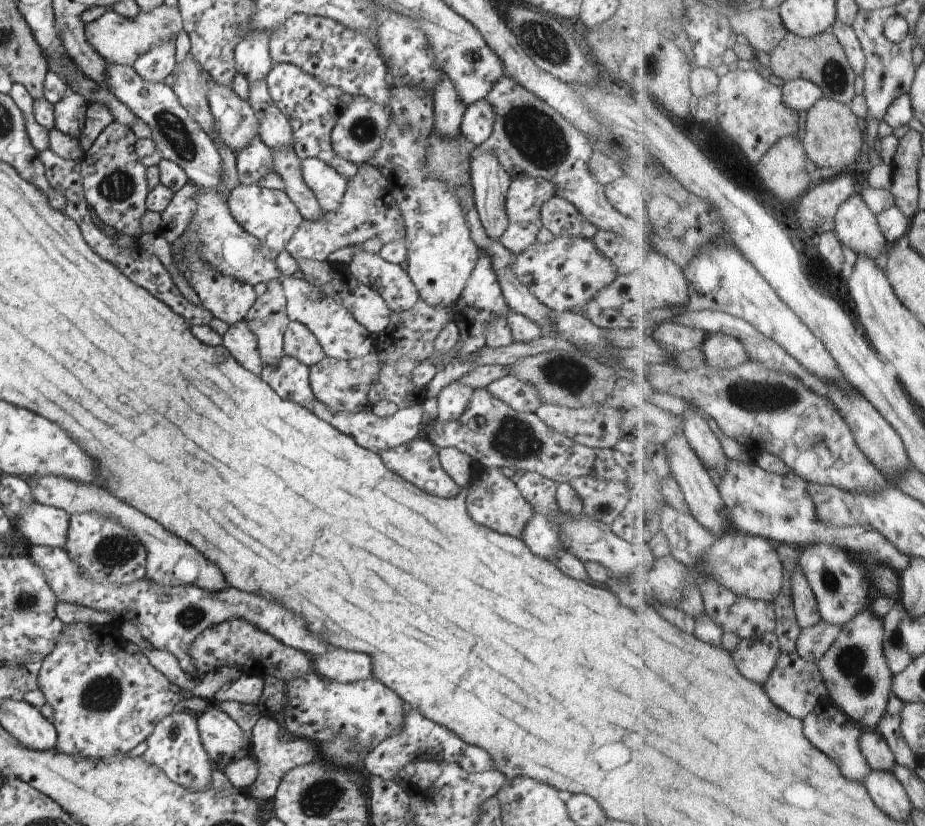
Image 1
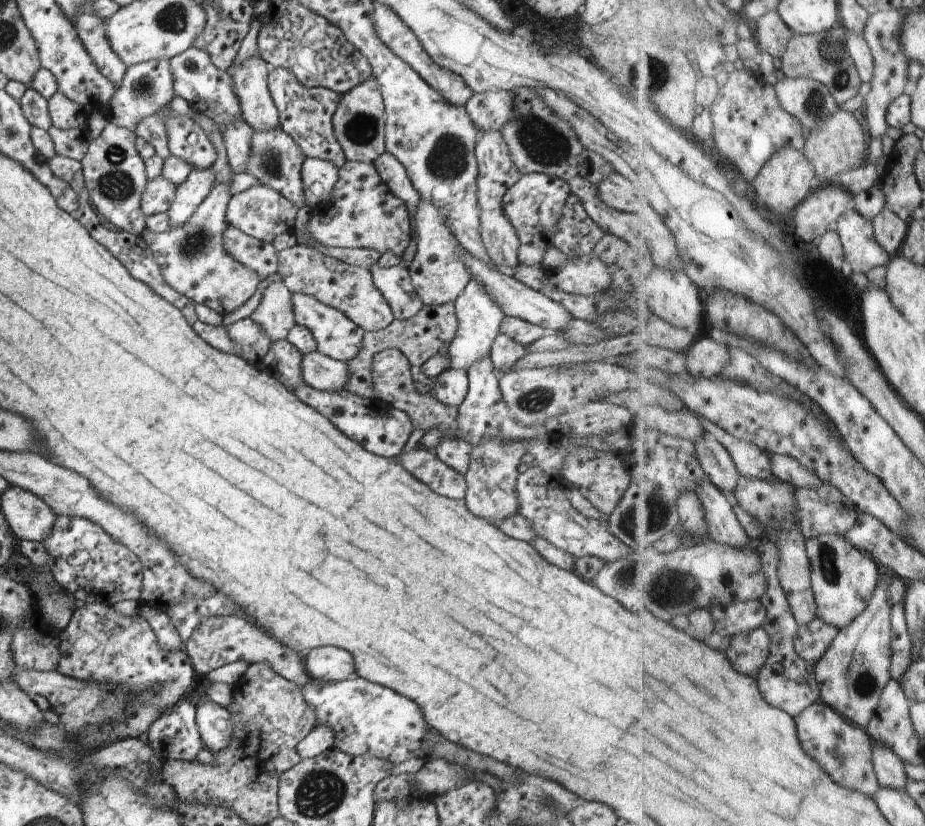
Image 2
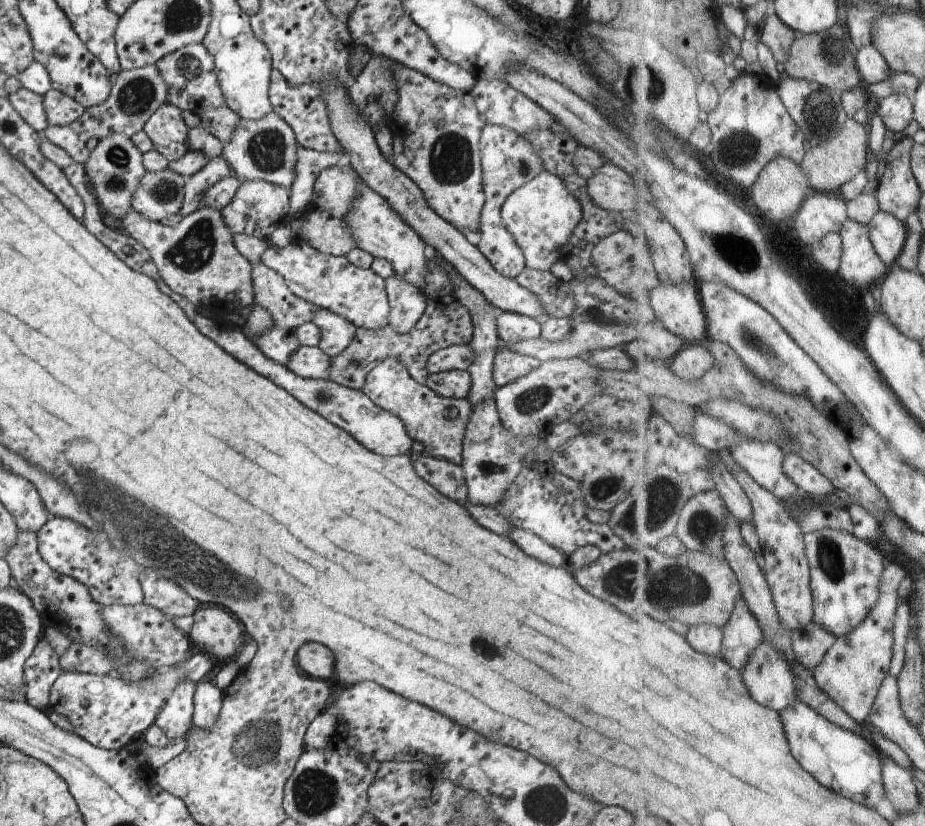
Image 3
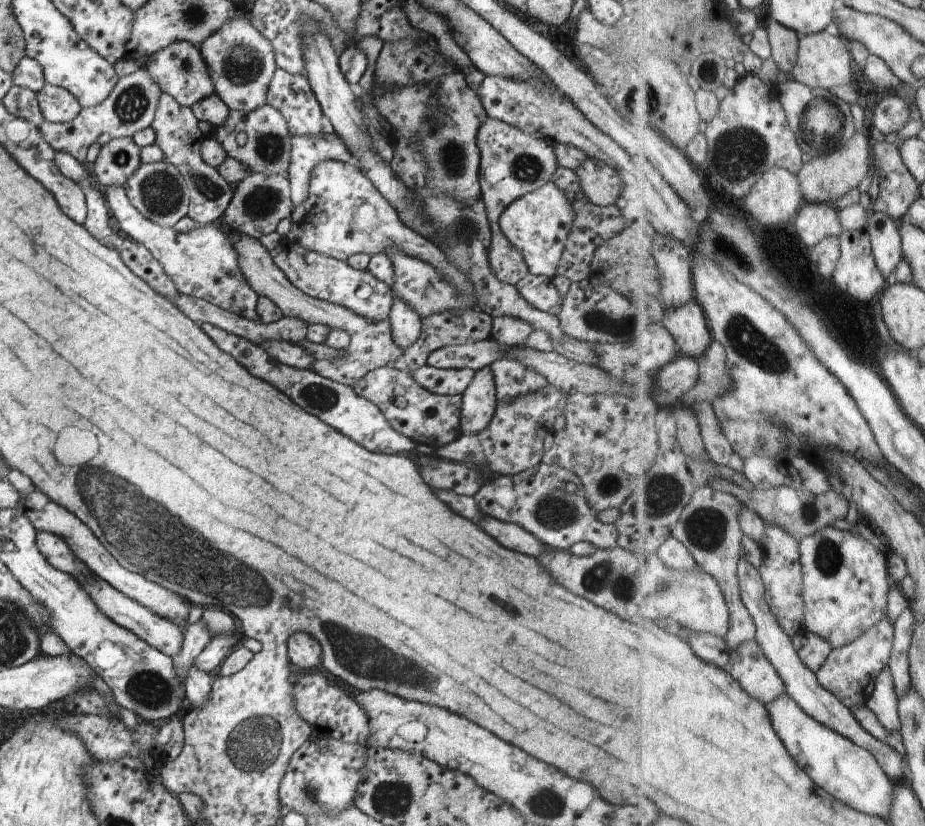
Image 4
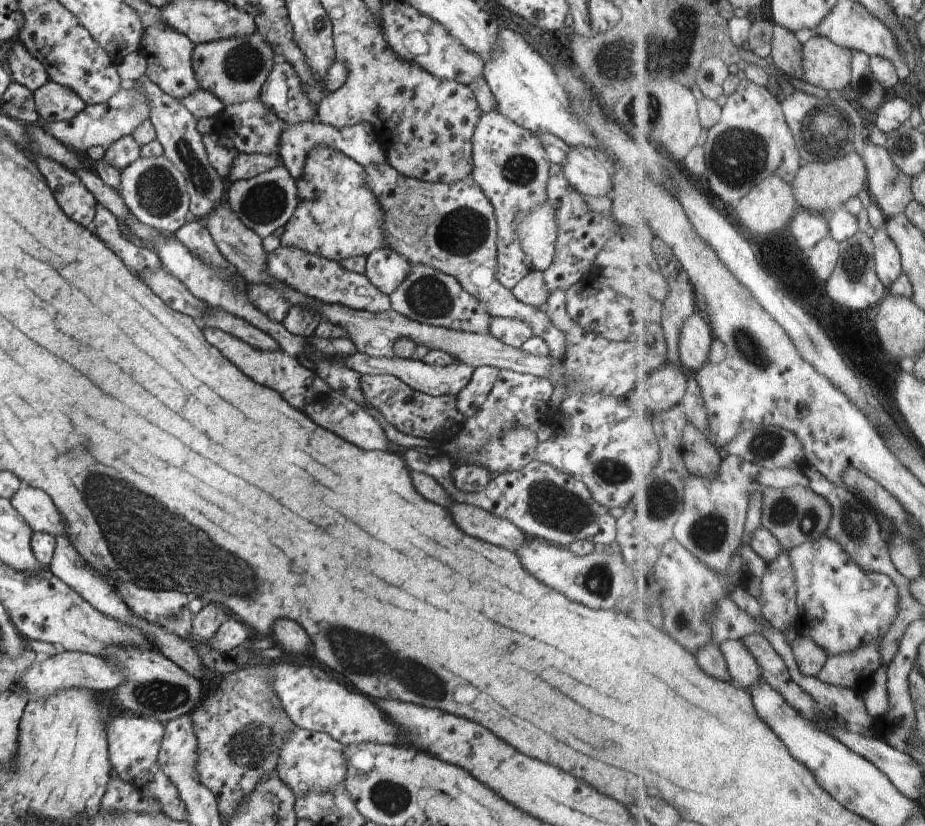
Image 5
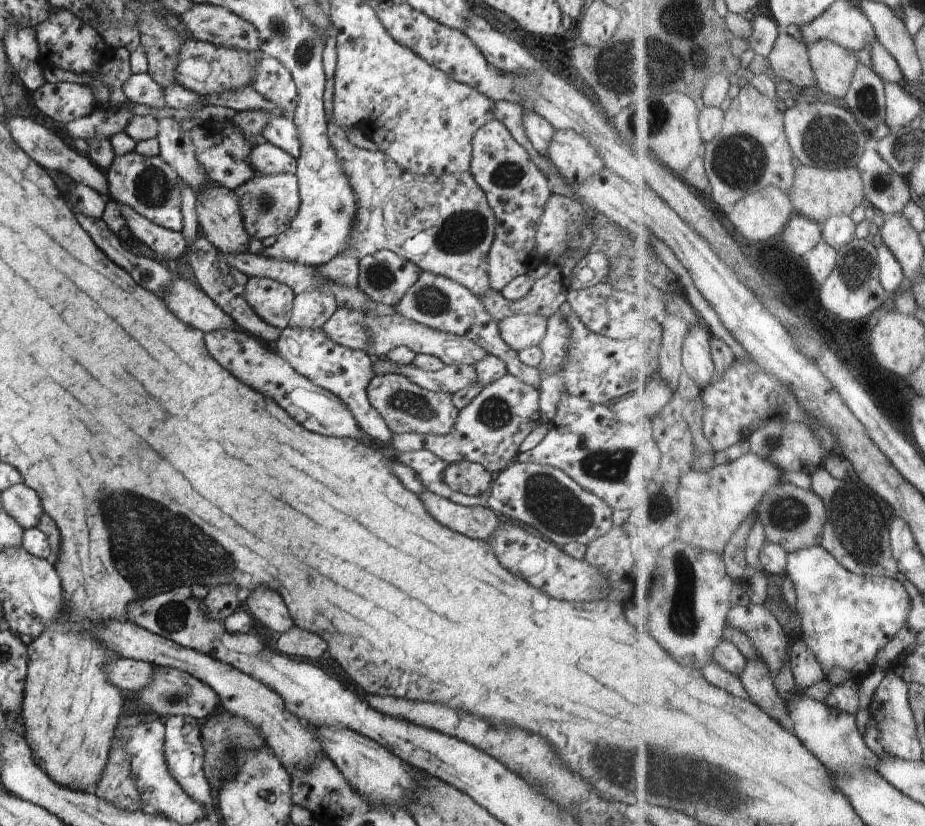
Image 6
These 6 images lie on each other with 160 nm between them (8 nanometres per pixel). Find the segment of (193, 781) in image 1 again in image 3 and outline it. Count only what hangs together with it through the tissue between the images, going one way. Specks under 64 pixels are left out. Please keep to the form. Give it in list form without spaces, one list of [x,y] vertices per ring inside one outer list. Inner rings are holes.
[[[188,678],[188,680],[182,680],[178,684],[176,680],[176,688],[174,692],[169,696],[167,702],[163,705],[163,708],[159,711],[155,724],[166,734],[168,740],[176,742],[186,738],[186,734],[190,732],[190,728],[193,726],[193,698],[195,694],[195,683]]]

